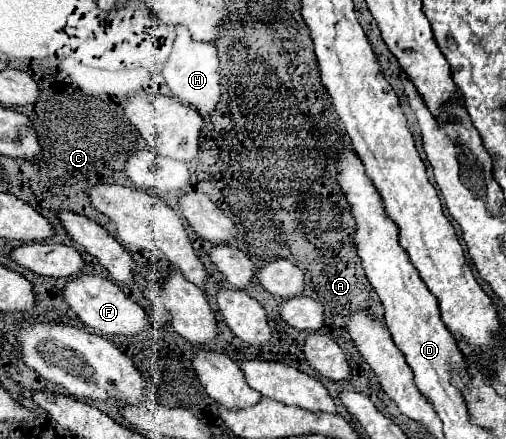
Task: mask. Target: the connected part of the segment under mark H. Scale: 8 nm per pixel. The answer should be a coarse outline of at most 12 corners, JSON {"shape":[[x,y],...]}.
{"shape":[[178,26],[162,76],[202,116],[222,96],[216,46]]}

